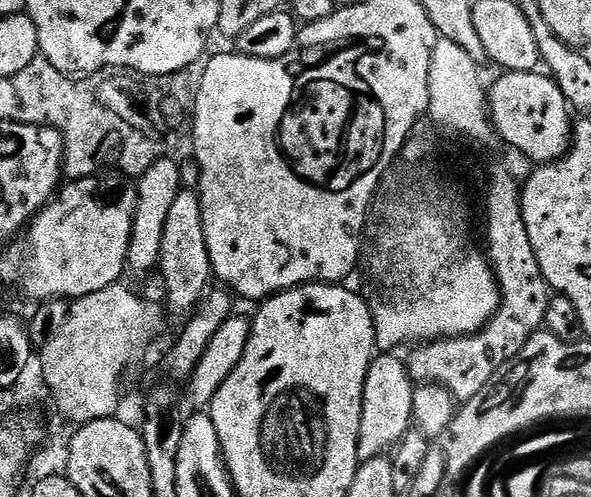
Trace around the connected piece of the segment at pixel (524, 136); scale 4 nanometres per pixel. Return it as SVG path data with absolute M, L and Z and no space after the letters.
M510 70L499 76L501 78L493 86L491 83L486 97L492 124L501 143L525 154L532 164L556 162L563 158L572 144L574 118L568 115L569 102L555 80L536 70Z

